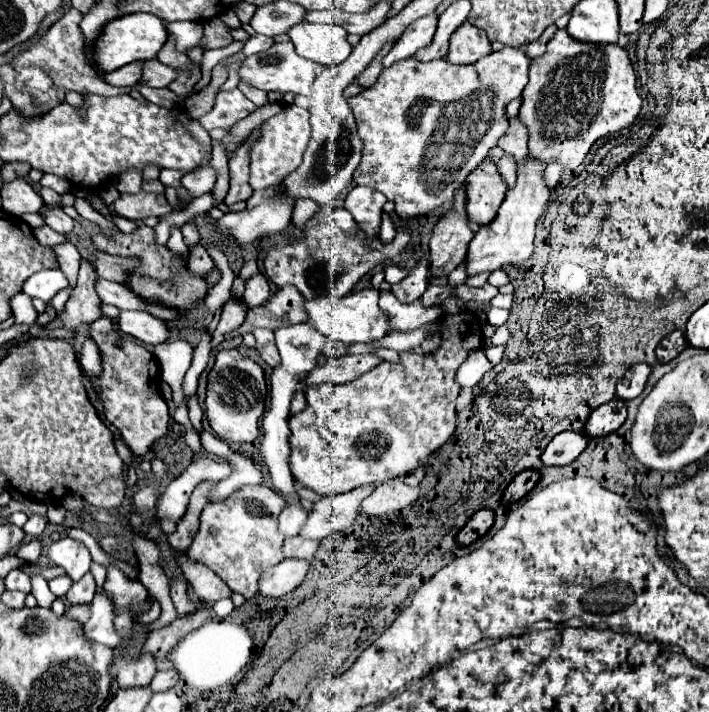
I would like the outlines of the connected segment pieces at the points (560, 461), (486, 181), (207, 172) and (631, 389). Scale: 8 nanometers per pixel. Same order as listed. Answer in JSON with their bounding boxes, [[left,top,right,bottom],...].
[[542,431,588,465],[464,157,508,225],[180,165,216,197],[616,363,652,401]]

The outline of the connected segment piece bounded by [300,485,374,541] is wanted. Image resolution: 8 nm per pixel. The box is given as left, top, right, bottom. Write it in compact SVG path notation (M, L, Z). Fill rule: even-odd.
M364 485L342 495L322 497L318 503L314 503L314 511L308 515L308 521L302 527L300 535L322 541L330 533L350 527L356 515L360 515L362 499L366 499L372 491L374 485Z

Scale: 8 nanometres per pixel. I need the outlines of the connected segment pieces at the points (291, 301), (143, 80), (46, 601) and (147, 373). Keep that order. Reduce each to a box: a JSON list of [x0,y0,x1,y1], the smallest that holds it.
[[224,287,308,340],[140,59,176,87],[31,575,56,608],[90,317,168,457]]

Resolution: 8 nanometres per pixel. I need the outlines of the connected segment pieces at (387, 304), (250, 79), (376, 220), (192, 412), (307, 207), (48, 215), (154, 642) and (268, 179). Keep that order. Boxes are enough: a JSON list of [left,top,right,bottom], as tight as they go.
[[380,291,442,331],[238,43,322,93],[346,185,386,243],[188,395,203,432],[290,199,318,227],[40,205,74,233],[140,607,210,659],[250,104,310,191]]

